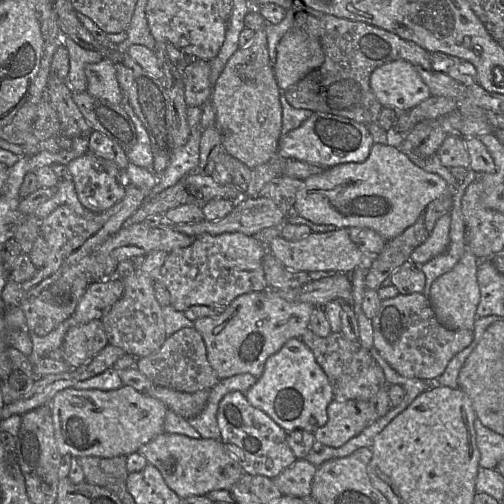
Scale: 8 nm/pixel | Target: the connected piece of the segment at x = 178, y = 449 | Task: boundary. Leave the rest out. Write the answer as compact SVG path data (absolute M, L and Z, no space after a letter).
M164 431L142 445L137 452L160 471L167 486L181 499L204 496L214 490L230 488L244 474L237 459L231 456L224 443L217 439L196 439Z

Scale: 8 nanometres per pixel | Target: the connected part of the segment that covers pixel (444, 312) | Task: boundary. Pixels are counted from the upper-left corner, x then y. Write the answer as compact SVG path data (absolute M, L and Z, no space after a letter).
M470 249L465 252L454 268L437 278L431 285L428 298L440 323L450 330L474 330L476 314L480 302L477 269L480 263Z

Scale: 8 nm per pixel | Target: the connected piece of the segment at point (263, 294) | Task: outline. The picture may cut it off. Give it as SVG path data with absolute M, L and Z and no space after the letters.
M265 289L239 295L217 316L195 320L194 327L205 342L208 361L219 379L242 373L250 373L258 379L269 356L289 339L301 338L314 308L310 303L291 302Z

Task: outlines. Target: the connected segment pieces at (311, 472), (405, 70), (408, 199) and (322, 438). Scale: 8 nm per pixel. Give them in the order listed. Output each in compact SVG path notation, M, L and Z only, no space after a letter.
M297 459L273 481L284 496L306 499L311 497L311 486L317 467L306 459Z
M396 60L377 67L370 86L383 106L398 112L408 111L432 96L415 67L406 60Z
M375 143L364 162L339 164L303 180L292 213L319 225L370 228L390 241L413 225L431 202L447 193L450 186L443 178L415 165L398 146Z
M333 399L327 407L327 423L313 432L316 444L340 447L379 418L369 401Z

